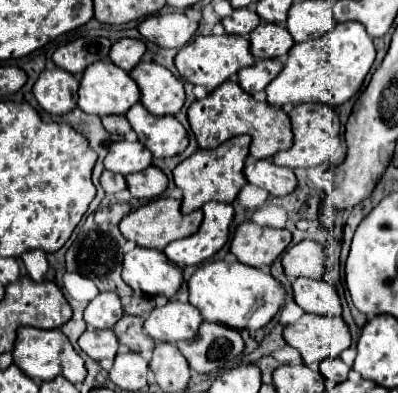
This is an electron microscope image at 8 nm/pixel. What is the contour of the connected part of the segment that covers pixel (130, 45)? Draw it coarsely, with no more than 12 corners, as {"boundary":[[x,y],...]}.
{"boundary":[[120,39],[110,59],[130,71],[142,59],[146,45],[140,39]]}

